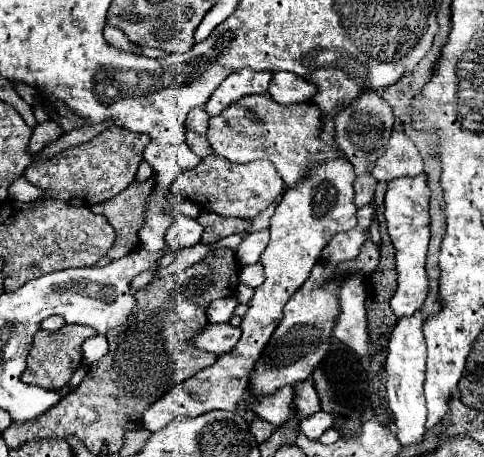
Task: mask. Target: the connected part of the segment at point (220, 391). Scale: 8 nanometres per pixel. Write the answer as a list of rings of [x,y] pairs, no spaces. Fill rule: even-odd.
[[[339,152],[339,156],[323,160],[323,162],[315,162],[307,174],[303,178],[297,180],[295,186],[287,188],[281,196],[281,202],[275,208],[275,214],[271,216],[271,240],[265,248],[265,252],[261,254],[261,264],[265,266],[265,282],[261,286],[255,288],[255,294],[249,302],[249,312],[243,316],[243,334],[237,342],[237,346],[225,354],[221,354],[217,358],[217,362],[201,372],[197,372],[195,376],[191,376],[189,380],[173,386],[163,398],[159,398],[157,402],[153,402],[145,412],[143,412],[143,426],[151,432],[157,432],[161,428],[167,426],[167,422],[171,422],[177,416],[201,416],[205,412],[211,410],[235,410],[237,402],[247,398],[247,384],[249,384],[249,372],[253,368],[253,364],[259,360],[265,344],[269,342],[273,330],[277,328],[277,324],[283,318],[283,306],[285,302],[295,294],[295,290],[309,278],[311,268],[315,266],[315,262],[321,256],[321,250],[329,244],[329,240],[335,234],[341,232],[349,232],[353,230],[353,226],[357,226],[357,218],[355,218],[355,204],[353,204],[353,182],[355,182],[355,170],[353,164],[345,158],[343,152]]]

